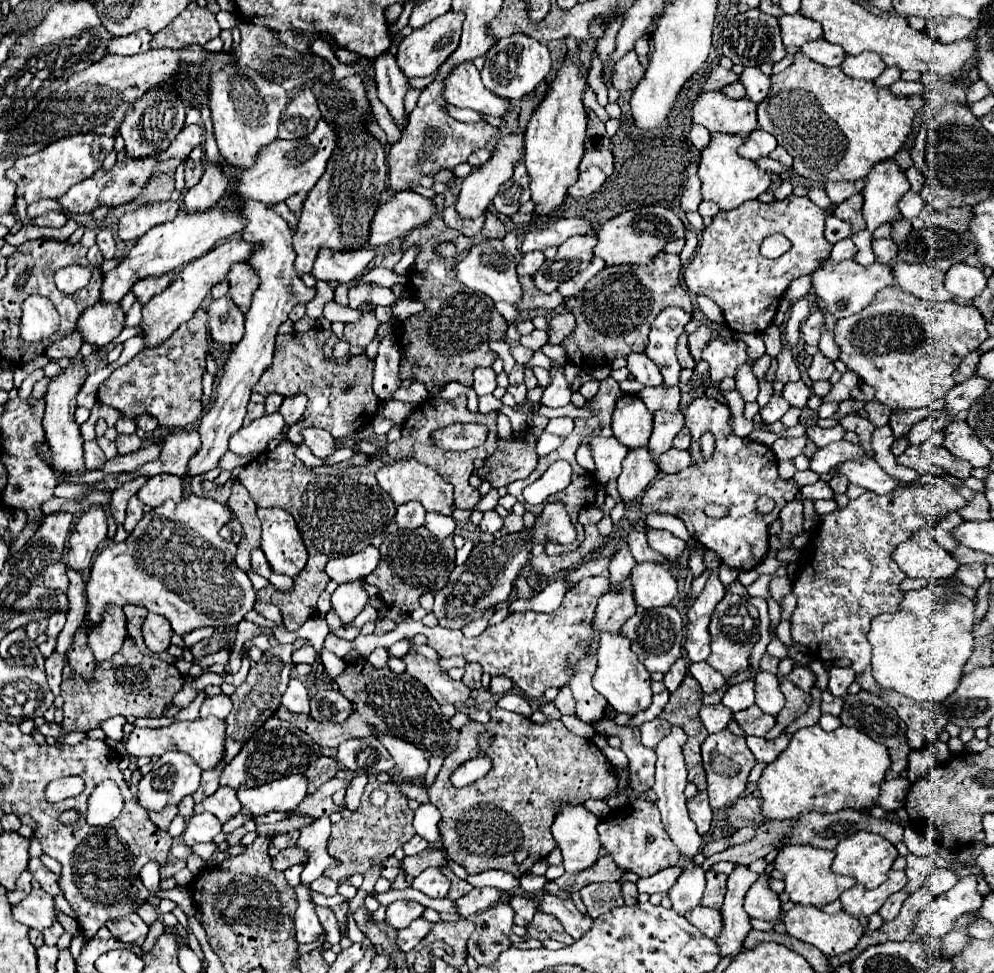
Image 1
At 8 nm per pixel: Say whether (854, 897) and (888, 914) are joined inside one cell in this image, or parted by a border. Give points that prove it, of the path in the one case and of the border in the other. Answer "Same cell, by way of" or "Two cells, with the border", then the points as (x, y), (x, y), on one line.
Two cells, with the border (878, 912), (889, 896), (895, 895), (895, 892), (900, 892), (904, 889)

